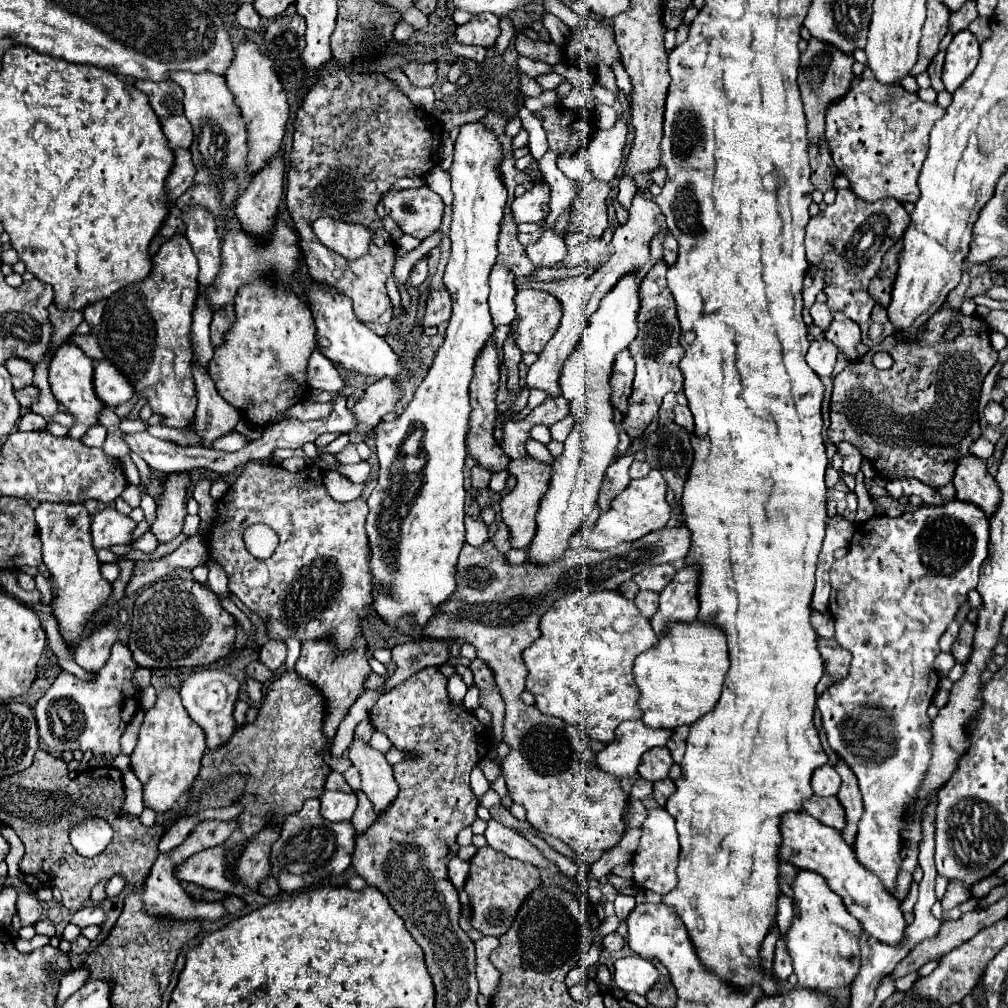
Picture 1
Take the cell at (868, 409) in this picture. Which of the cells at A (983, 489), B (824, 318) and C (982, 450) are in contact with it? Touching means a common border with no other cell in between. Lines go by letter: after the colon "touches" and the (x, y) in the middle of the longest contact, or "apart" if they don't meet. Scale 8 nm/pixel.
A: touches (956, 463)
B: apart
C: touches (974, 442)

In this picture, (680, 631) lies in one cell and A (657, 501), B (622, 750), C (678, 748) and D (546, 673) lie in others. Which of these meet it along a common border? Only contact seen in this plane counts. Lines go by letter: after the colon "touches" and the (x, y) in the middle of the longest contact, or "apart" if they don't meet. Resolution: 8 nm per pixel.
A: apart
B: touches (656, 727)
C: touches (682, 725)
D: touches (634, 677)

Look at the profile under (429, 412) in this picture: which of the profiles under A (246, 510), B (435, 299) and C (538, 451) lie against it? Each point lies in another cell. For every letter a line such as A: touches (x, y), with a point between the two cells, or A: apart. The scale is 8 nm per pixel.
A: touches (370, 554)
B: touches (450, 301)
C: apart

